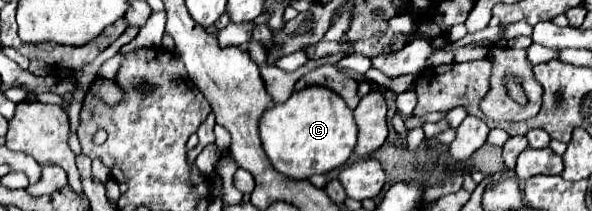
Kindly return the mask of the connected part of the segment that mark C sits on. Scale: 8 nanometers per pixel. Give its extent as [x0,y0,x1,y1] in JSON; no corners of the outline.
[259,86,357,180]

